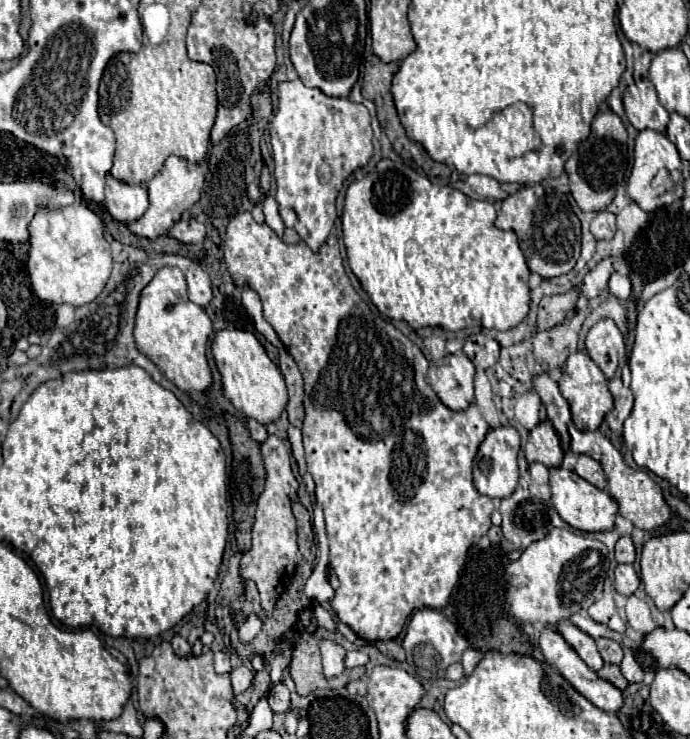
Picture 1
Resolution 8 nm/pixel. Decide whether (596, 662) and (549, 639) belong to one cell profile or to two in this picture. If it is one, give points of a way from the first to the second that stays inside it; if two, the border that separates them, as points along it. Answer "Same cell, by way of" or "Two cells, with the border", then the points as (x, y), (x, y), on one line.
Two cells, with the border (555, 626), (555, 630), (576, 651), (580, 659), (590, 669), (596, 671)

